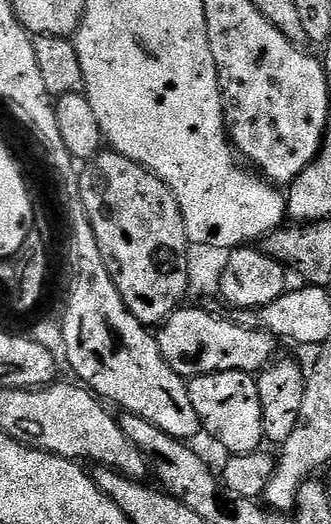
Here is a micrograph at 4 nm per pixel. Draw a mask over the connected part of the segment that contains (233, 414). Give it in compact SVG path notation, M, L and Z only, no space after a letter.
M217 372L216 374L208 374L207 376L195 376L189 381L190 397L192 398L192 406L196 406L196 414L200 418L205 435L215 436L224 447L227 453L239 456L240 454L248 454L249 452L257 452L263 447L264 437L262 435L262 407L260 406L260 394L258 393L258 381L249 372Z

